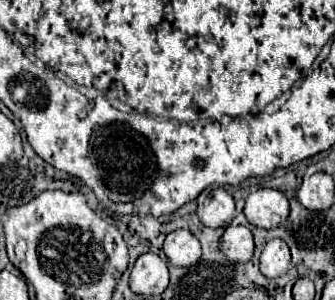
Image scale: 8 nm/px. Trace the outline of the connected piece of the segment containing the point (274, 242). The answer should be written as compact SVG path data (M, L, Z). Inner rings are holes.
M269 239L261 253L261 273L269 279L281 277L291 269L291 253L281 239Z

